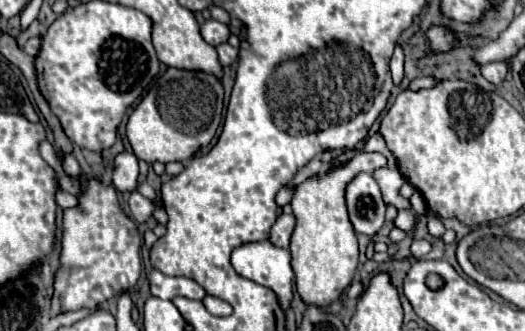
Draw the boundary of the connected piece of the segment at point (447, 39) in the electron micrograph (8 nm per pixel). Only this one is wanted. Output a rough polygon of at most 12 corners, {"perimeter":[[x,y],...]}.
{"perimeter":[[443,26],[427,32],[433,50],[451,50],[453,32]]}

